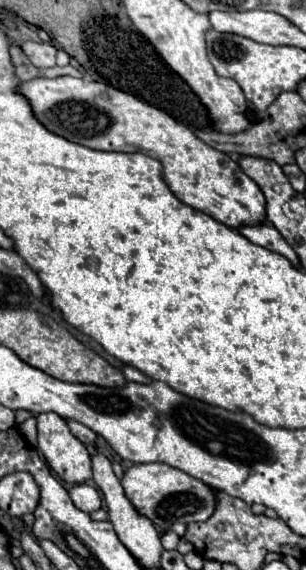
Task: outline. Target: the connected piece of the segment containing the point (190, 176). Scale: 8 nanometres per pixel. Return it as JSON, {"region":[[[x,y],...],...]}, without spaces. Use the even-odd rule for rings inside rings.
{"region":[[[59,76],[59,78],[35,78],[21,82],[17,86],[17,92],[27,98],[31,104],[31,110],[35,118],[53,134],[67,138],[69,142],[93,148],[93,150],[107,150],[107,152],[141,152],[145,156],[151,156],[163,164],[163,180],[169,186],[169,190],[187,206],[201,210],[209,216],[213,216],[217,222],[223,222],[231,228],[237,228],[241,224],[259,224],[265,218],[265,198],[259,186],[239,168],[237,162],[233,162],[225,152],[219,152],[211,148],[209,144],[201,142],[187,126],[175,122],[169,114],[163,110],[149,106],[147,102],[121,92],[109,84],[101,82],[85,82],[71,76]]]}

